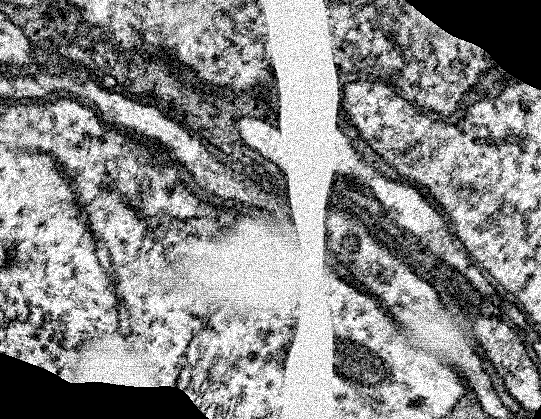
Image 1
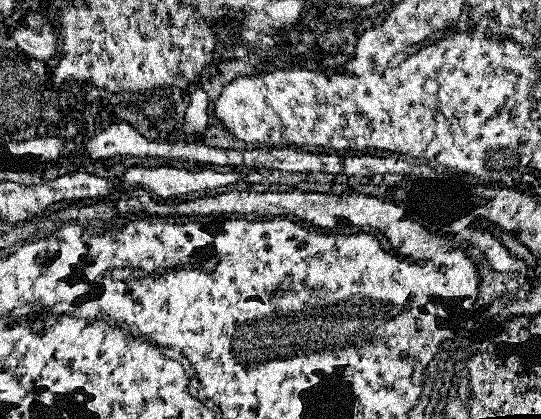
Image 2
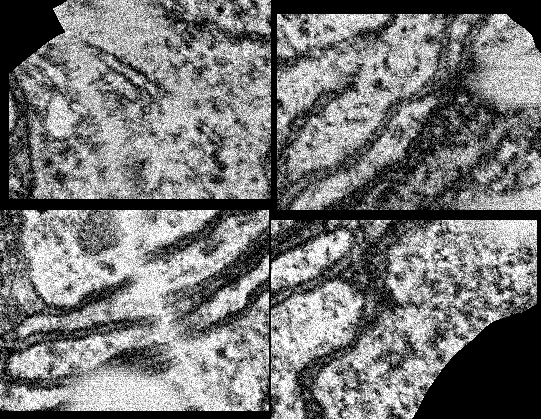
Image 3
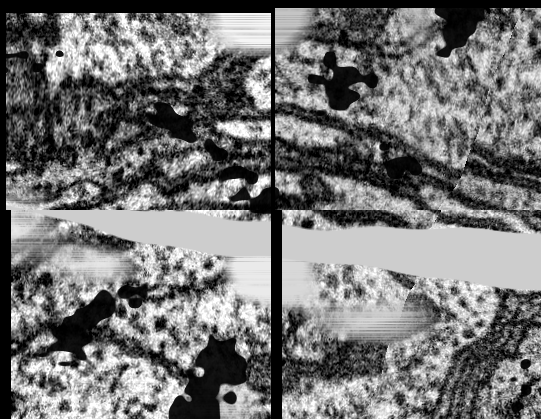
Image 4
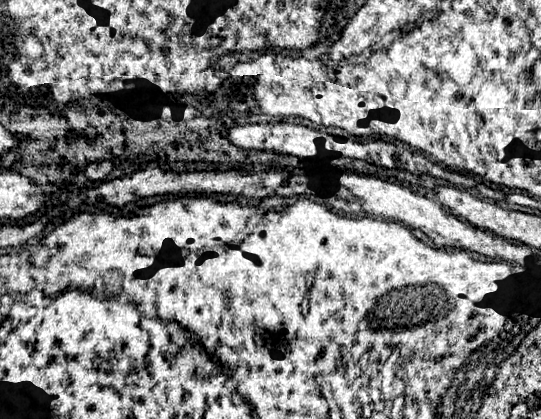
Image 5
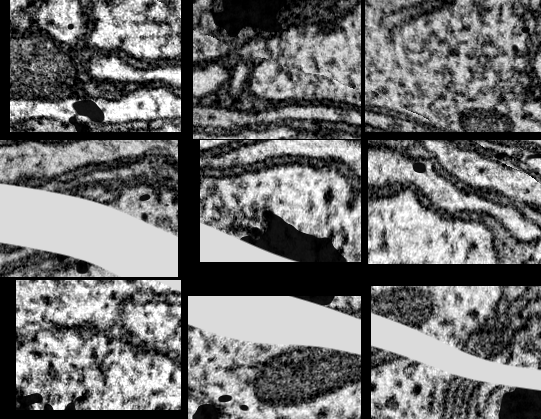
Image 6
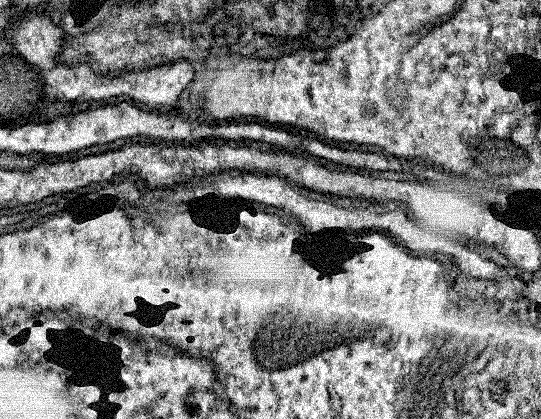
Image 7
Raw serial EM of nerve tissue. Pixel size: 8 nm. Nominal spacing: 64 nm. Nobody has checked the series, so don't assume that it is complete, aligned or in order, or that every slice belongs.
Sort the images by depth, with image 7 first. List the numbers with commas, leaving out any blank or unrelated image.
7, 6, 2, 4, 5, 3, 1

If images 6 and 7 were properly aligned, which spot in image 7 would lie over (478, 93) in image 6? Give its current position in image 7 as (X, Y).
(492, 117)

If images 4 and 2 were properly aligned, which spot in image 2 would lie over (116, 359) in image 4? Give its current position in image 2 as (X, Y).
(107, 333)

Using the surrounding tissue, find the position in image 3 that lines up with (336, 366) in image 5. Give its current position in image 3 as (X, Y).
(143, 104)

